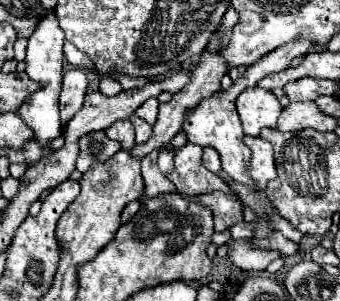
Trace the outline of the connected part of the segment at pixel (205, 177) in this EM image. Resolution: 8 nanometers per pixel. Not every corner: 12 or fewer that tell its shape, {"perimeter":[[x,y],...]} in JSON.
{"perimeter":[[188,142],[166,178],[184,196],[222,190],[238,197],[202,166],[202,146]]}

